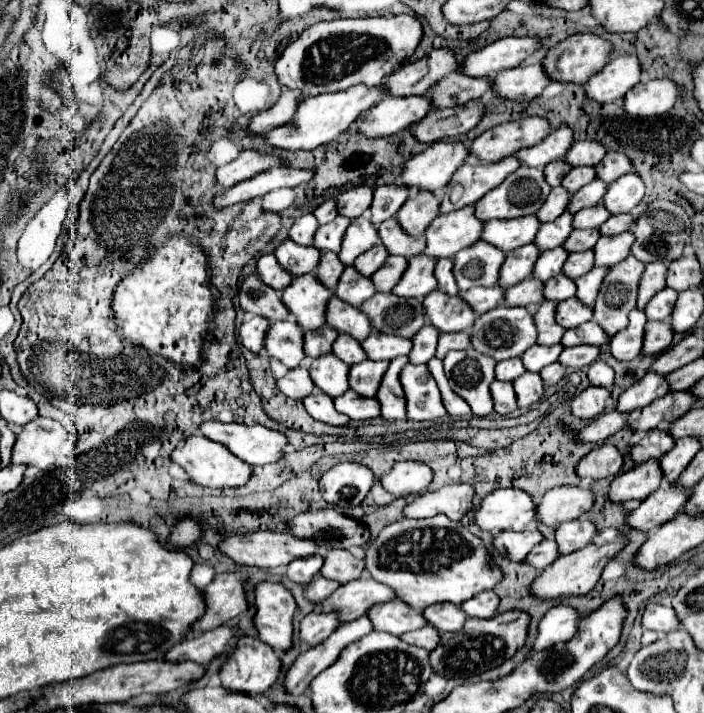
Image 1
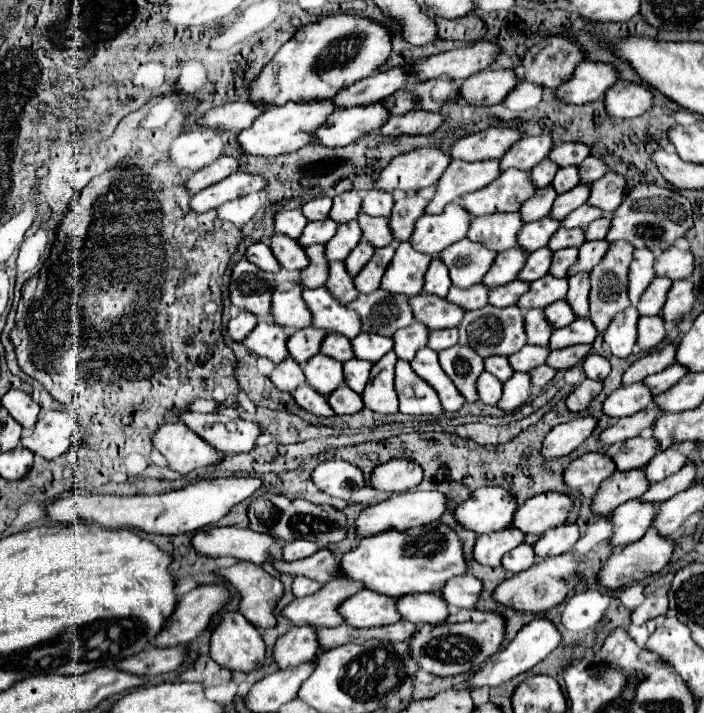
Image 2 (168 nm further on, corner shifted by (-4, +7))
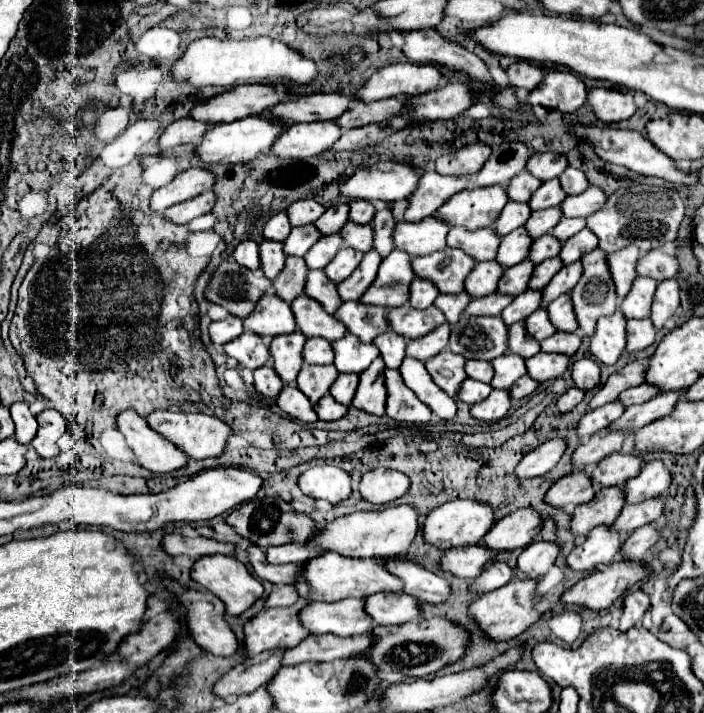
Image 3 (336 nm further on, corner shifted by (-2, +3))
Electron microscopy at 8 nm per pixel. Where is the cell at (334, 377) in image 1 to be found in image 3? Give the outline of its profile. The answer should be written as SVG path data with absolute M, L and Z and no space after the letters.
M304 364L298 372L296 384L298 384L298 390L302 390L312 404L316 404L324 394L328 394L336 376L338 376L338 372L332 364L330 366L308 366L308 364Z

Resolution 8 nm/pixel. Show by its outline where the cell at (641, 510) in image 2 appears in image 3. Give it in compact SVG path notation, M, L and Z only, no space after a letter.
M610 526L594 528L584 544L574 548L566 556L566 564L574 572L590 572L596 568L596 564L610 564L616 560L616 548L624 542L622 536L616 536Z

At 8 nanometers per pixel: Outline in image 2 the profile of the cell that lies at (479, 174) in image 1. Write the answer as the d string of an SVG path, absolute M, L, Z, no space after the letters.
M452 160L442 180L436 186L436 196L426 206L428 214L440 214L446 204L460 200L464 194L476 192L488 186L502 174L500 160L480 160L480 162L464 162Z

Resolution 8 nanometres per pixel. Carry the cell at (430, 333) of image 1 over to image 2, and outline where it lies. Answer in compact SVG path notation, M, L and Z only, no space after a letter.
M414 322L402 330L398 330L392 338L394 338L394 352L400 360L410 362L418 350L428 346L428 336L430 330L426 328L426 324Z

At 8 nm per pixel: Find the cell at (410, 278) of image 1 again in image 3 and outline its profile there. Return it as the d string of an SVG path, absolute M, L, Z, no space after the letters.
M392 250L388 258L382 260L378 276L370 284L370 288L362 294L362 304L372 306L388 306L396 308L408 302L408 284L414 280L410 268L410 256L406 252Z

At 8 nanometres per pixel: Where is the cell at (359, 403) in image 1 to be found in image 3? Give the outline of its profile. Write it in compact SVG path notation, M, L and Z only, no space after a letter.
M326 394L324 398L320 398L320 402L314 404L314 410L318 414L318 420L332 422L332 420L340 420L348 412L348 406L336 404L336 400L330 394Z

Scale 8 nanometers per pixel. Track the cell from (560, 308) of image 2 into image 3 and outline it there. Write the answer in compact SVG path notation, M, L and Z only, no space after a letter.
M536 310L532 312L526 320L524 320L526 332L536 338L538 342L552 336L556 332L556 328L552 328L552 324L548 324L548 312L546 310Z

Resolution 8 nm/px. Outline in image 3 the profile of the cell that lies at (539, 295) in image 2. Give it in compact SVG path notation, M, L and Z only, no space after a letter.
M526 290L526 292L520 292L510 306L504 308L504 312L500 314L504 324L510 326L514 322L520 322L520 320L526 320L534 310L538 310L540 306L540 290Z

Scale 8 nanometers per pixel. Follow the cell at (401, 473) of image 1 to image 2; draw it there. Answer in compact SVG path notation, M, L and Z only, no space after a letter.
M390 460L374 468L370 476L370 486L386 492L406 492L414 490L422 482L422 468L412 460Z

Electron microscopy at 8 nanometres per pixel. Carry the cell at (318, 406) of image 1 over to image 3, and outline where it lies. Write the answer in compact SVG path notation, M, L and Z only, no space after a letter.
M292 384L282 388L282 392L276 398L276 404L282 412L286 412L290 418L296 418L300 422L316 422L318 420L314 408L312 408L312 402Z

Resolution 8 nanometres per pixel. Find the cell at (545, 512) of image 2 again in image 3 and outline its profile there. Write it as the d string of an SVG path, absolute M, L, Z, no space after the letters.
M522 508L520 512L512 512L502 520L496 520L492 528L484 534L480 546L492 552L526 548L540 530L542 530L540 516L536 516L536 512L528 508Z

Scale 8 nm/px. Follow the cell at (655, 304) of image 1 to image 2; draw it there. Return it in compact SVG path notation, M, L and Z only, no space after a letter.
M656 278L648 290L642 294L642 300L638 304L638 312L642 316L654 316L654 314L660 314L664 304L666 304L666 296L668 296L668 290L672 286L672 280L666 280L666 278Z

